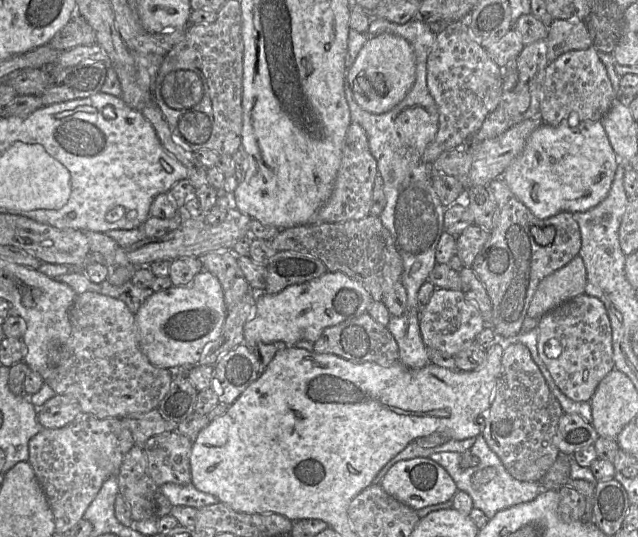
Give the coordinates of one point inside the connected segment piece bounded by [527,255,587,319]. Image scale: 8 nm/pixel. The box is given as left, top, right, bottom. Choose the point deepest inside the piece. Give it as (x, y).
(570, 281)

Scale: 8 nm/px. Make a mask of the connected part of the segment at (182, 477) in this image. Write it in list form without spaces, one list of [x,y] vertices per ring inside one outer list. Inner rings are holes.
[[[177,429],[150,437],[144,444],[147,470],[154,483],[160,487],[166,483],[187,485],[191,483],[190,455],[193,442]]]

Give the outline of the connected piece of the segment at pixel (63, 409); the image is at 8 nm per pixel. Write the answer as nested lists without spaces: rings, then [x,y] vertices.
[[[55,394],[38,408],[37,419],[43,428],[61,428],[81,413],[80,404],[75,397]]]

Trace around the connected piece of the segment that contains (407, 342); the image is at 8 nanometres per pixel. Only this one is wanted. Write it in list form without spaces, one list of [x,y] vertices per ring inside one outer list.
[[[372,17],[365,34],[354,29],[349,30],[345,57],[347,71],[367,39],[382,33],[391,33],[404,38],[412,46],[415,55],[414,84],[404,99],[387,112],[372,114],[363,110],[353,98],[347,74],[344,80],[344,92],[351,122],[358,123],[364,129],[370,152],[377,162],[378,174],[383,179],[386,205],[379,218],[390,232],[395,248],[403,261],[401,282],[407,291],[407,305],[401,316],[390,317],[387,328],[398,344],[400,363],[410,369],[419,369],[431,363],[428,347],[424,344],[420,332],[418,292],[422,284],[428,280],[436,264],[436,249],[441,234],[444,232],[445,207],[441,204],[432,185],[434,170],[431,164],[422,161],[422,155],[426,147],[434,140],[439,127],[438,108],[427,86],[427,57],[435,41],[436,33],[445,24],[447,23],[426,23],[418,19],[396,24]]]

